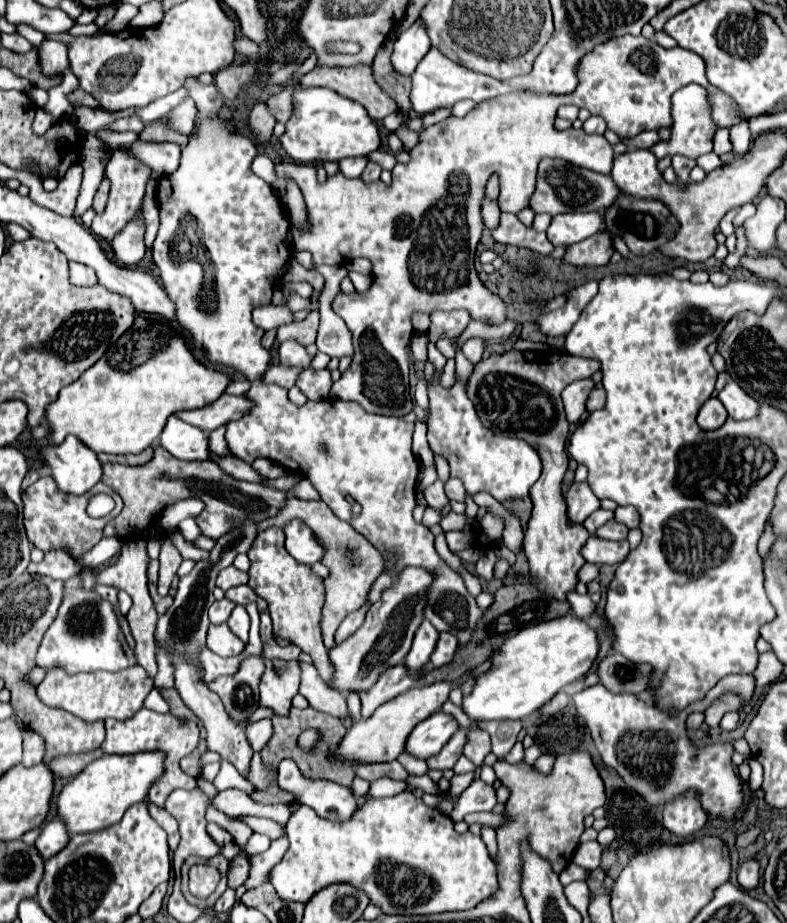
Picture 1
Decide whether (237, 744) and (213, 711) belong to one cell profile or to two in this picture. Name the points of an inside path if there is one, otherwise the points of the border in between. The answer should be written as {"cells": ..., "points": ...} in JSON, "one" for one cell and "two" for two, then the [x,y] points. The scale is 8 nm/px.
{"cells":"one","points":[[226,728]]}

